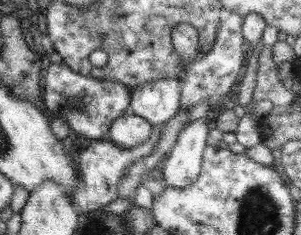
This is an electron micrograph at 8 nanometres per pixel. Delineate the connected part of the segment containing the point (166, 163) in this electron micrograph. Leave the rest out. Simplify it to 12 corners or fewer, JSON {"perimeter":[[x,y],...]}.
{"perimeter":[[207,120],[190,121],[162,161],[172,189],[196,181]]}

